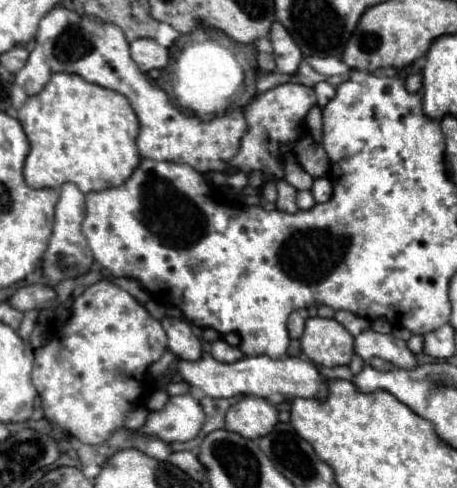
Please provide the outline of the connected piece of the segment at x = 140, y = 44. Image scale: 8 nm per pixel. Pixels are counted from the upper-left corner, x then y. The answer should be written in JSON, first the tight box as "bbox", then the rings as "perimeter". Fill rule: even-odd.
{"bbox":[131,38,169,72],"perimeter":[[[139,38],[131,44],[131,58],[143,72],[149,72],[153,68],[163,70],[169,62],[169,52],[151,38]]]}

